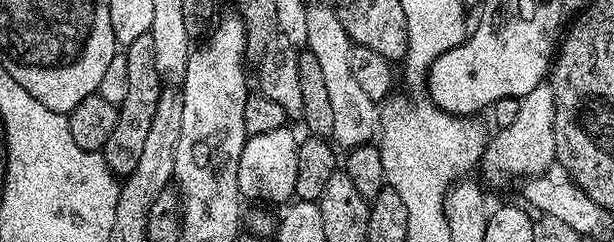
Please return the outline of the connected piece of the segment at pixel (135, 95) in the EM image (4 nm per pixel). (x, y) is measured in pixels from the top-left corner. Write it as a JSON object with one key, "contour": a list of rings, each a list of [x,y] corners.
{"contour":[[[141,41],[130,44],[126,47],[126,58],[128,61],[128,97],[127,100],[119,104],[120,116],[114,125],[114,133],[110,133],[110,141],[106,141],[102,152],[106,165],[117,177],[126,177],[134,173],[138,165],[138,157],[142,157],[142,148],[146,142],[146,133],[150,130],[150,121],[154,121],[154,109],[158,109],[158,97],[162,90],[162,76],[156,69],[154,61],[154,49],[151,42]]]}

